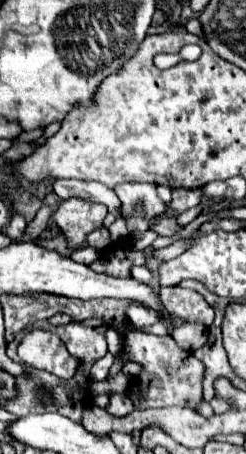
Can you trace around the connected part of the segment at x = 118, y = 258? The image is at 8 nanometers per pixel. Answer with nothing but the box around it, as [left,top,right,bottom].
[90,246,146,278]

